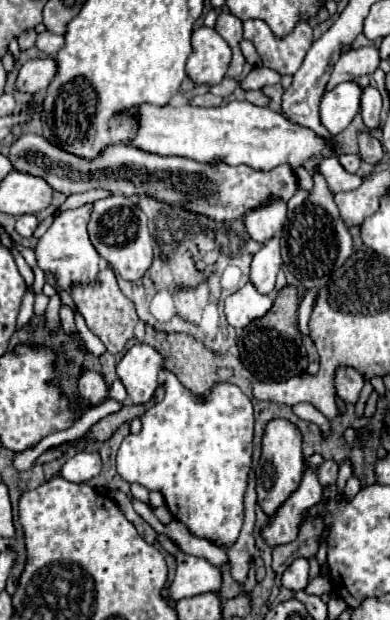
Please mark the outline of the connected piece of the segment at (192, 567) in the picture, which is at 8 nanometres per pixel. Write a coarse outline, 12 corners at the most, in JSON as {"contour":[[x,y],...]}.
{"contour":[[166,537],[161,546],[176,558],[170,599],[220,591],[222,569],[184,555]]}

